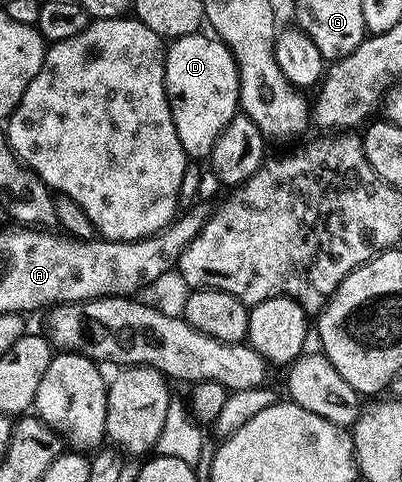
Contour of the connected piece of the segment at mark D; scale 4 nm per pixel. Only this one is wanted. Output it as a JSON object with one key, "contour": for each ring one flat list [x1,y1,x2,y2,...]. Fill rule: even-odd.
{"contour":[[197,33,181,39,171,40,167,44,164,57,164,84,168,94,168,104,172,110,174,129,178,129,178,137,182,141,182,149,189,160,200,161,211,156,214,141,226,129,228,122,238,114,240,106,239,73,236,61,227,44,211,34]]}

